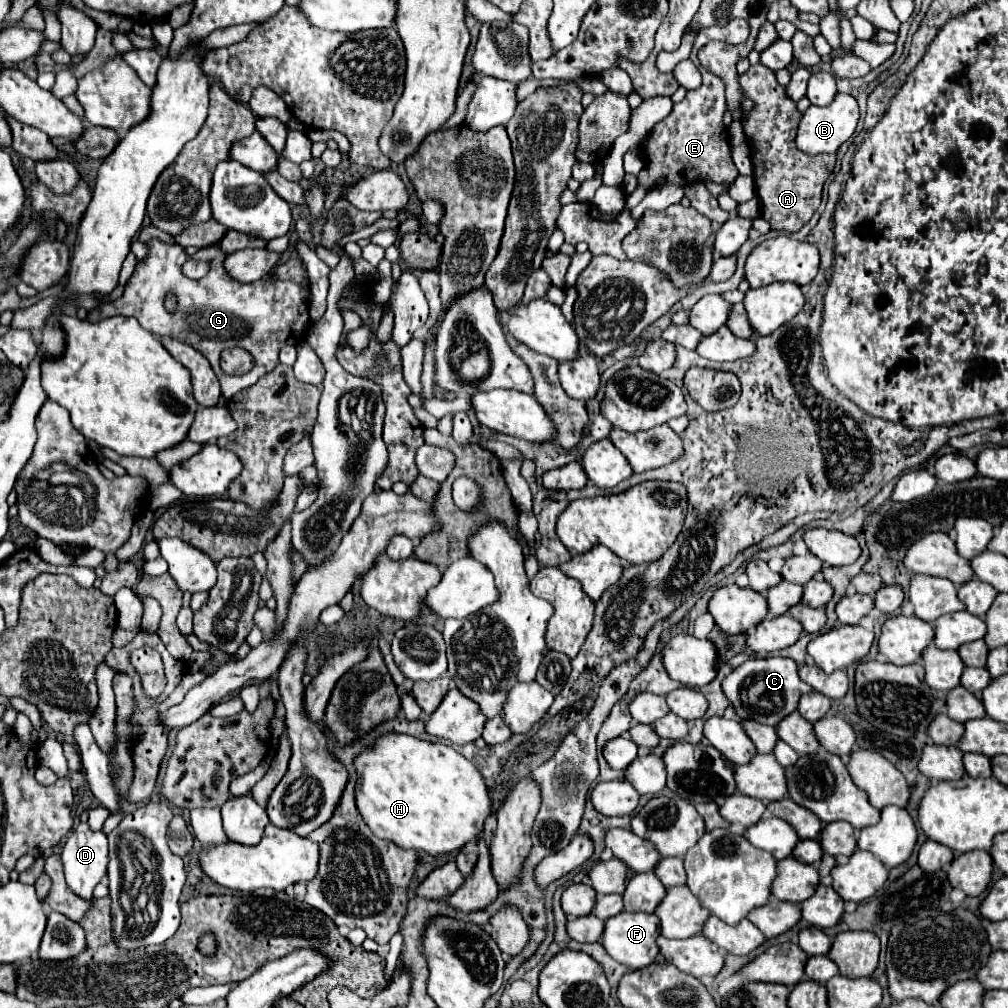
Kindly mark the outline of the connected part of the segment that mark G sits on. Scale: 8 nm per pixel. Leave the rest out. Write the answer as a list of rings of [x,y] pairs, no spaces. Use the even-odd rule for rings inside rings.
[[[159,239],[149,241],[149,257],[135,269],[133,277],[125,285],[125,293],[117,301],[103,303],[101,309],[95,309],[89,313],[89,321],[101,321],[105,317],[125,315],[135,317],[141,327],[151,331],[159,337],[173,337],[181,343],[187,343],[195,347],[199,353],[203,353],[219,383],[221,393],[225,399],[231,399],[241,389],[251,387],[257,383],[261,375],[267,371],[273,371],[279,363],[279,351],[283,345],[299,343],[305,329],[295,329],[295,323],[299,323],[301,313],[301,325],[311,325],[309,319],[309,289],[299,287],[295,281],[255,281],[255,283],[241,283],[229,277],[229,273],[223,269],[227,253],[223,253],[217,245],[215,247],[203,247],[201,249],[201,261],[209,263],[209,273],[201,281],[187,279],[181,273],[181,265],[187,261],[187,255],[183,247],[179,245],[165,245]],[[167,291],[177,293],[177,311],[175,315],[169,315],[163,307],[163,297]],[[229,347],[241,347],[247,353],[253,355],[255,365],[251,371],[247,371],[243,377],[231,377],[221,371],[219,359],[221,351]]]

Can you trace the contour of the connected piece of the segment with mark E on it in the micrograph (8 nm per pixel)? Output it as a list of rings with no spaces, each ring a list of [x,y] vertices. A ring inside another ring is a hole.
[[[713,27],[701,29],[697,35],[699,39],[693,45],[691,61],[699,67],[703,75],[703,85],[699,89],[687,91],[685,99],[681,103],[673,105],[673,111],[667,119],[659,121],[653,131],[647,137],[647,165],[639,173],[639,183],[647,187],[655,187],[655,183],[677,183],[677,185],[689,185],[697,179],[711,179],[713,183],[731,183],[737,177],[737,169],[731,161],[729,141],[727,141],[727,129],[723,125],[723,113],[727,109],[725,105],[725,89],[713,89],[713,75],[705,71],[699,61],[697,53],[703,45],[707,45],[713,39]]]

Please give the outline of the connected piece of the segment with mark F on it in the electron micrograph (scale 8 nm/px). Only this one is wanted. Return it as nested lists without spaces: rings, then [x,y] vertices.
[[[619,913],[617,917],[607,919],[605,923],[605,933],[601,937],[601,945],[607,949],[607,953],[623,963],[629,969],[643,969],[651,963],[655,963],[657,955],[659,955],[659,947],[657,947],[657,937],[659,937],[659,919],[655,915],[649,913]]]

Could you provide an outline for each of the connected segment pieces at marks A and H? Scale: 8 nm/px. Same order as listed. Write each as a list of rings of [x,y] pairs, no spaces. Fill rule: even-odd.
[[[761,63],[749,67],[749,71],[745,75],[741,75],[741,87],[745,97],[755,101],[755,109],[749,115],[749,119],[745,121],[745,137],[749,141],[751,147],[751,161],[753,161],[753,179],[755,179],[755,189],[757,189],[757,197],[761,201],[761,217],[765,221],[769,221],[771,229],[775,231],[789,231],[795,233],[799,231],[817,211],[819,203],[821,203],[821,191],[823,185],[827,181],[827,177],[833,173],[835,167],[835,155],[807,155],[803,151],[797,149],[795,145],[795,135],[797,135],[797,125],[801,121],[801,113],[797,109],[795,101],[789,101],[787,93],[783,91],[783,87],[779,87],[775,73],[771,73],[767,67],[763,67]]]
[[[391,733],[377,739],[373,749],[363,751],[359,759],[355,759],[355,769],[359,775],[359,813],[379,839],[387,839],[397,847],[425,851],[433,857],[459,851],[467,843],[475,843],[479,839],[479,833],[485,827],[485,819],[491,815],[489,789],[479,769],[475,769],[475,765],[443,743],[429,743],[409,735]]]

